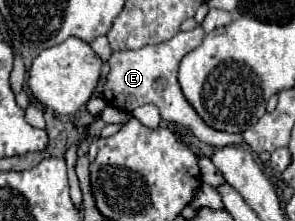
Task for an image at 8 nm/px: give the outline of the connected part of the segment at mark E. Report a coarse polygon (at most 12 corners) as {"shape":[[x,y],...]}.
{"shape":[[204,30],[114,52],[102,92],[132,112],[154,102],[162,120],[222,148],[242,134],[210,128],[188,104],[178,64]]}

